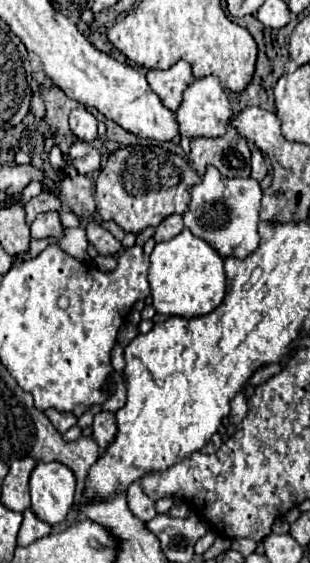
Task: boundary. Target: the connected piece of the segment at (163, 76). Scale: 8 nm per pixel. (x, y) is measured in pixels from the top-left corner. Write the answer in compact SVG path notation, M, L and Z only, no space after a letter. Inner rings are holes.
M179 60L169 70L149 70L147 82L151 90L161 98L163 106L169 110L177 110L177 104L181 104L181 96L189 84L193 84L191 66L185 60Z

